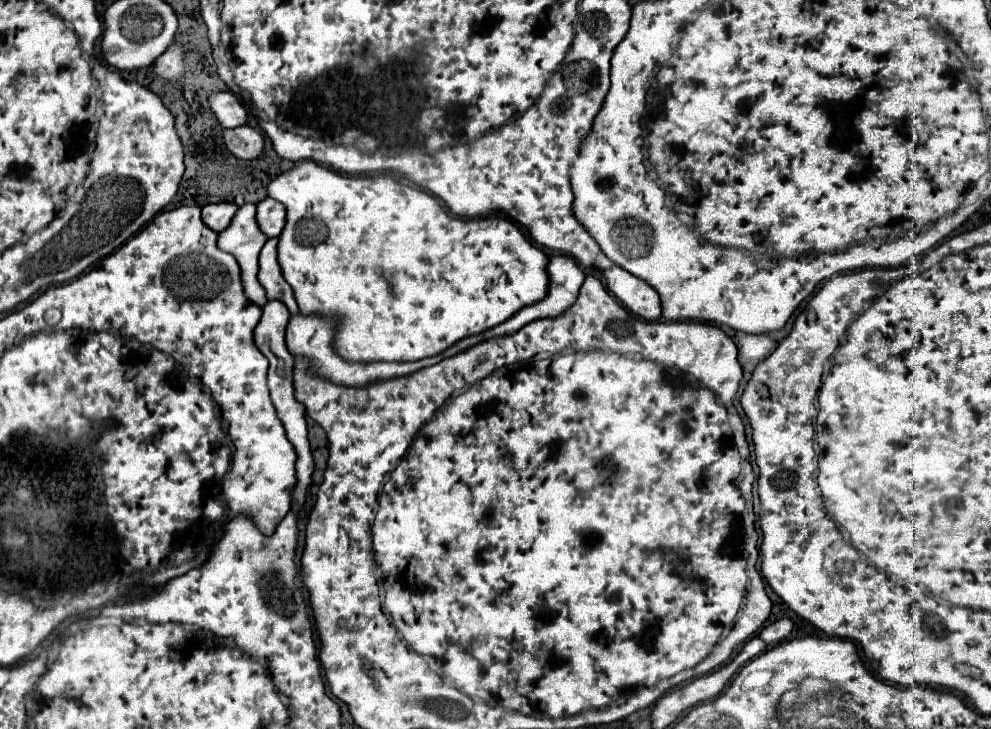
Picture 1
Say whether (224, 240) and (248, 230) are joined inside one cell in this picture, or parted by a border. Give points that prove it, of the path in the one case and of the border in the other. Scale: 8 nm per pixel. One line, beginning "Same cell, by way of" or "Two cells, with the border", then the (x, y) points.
Same cell, by way of (249, 235)

